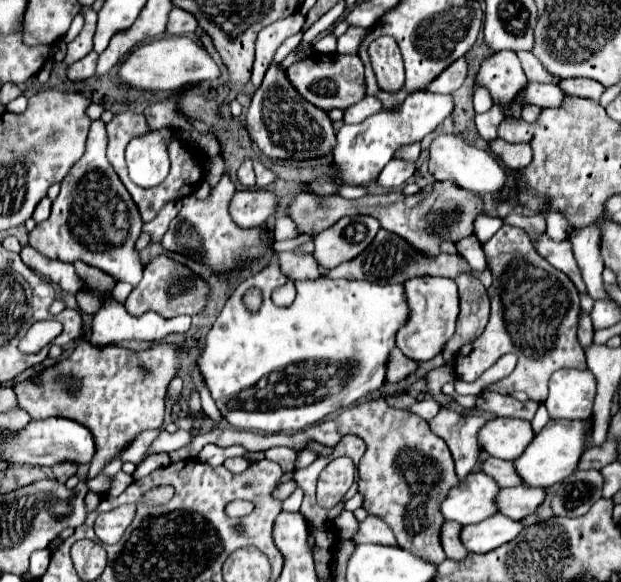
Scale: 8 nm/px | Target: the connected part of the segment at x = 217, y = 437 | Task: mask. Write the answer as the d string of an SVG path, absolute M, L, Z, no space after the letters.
M384 399L346 407L336 417L292 435L260 435L254 431L238 429L210 429L206 433L194 435L188 447L172 451L170 459L176 463L180 459L196 457L206 443L214 443L218 447L242 445L248 451L266 451L274 445L284 445L300 451L300 447L304 447L310 439L330 445L338 443L344 437L344 433L358 435L366 443L366 455L358 465L358 491L364 495L362 507L368 513L386 519L400 547L410 549L414 555L426 557L432 563L442 563L446 555L440 543L440 529L446 519L440 513L440 501L444 501L444 497L448 497L448 491L452 491L452 487L458 485L450 449L438 435L430 431L428 423L420 415L410 411L394 411L392 407L388 407Z

